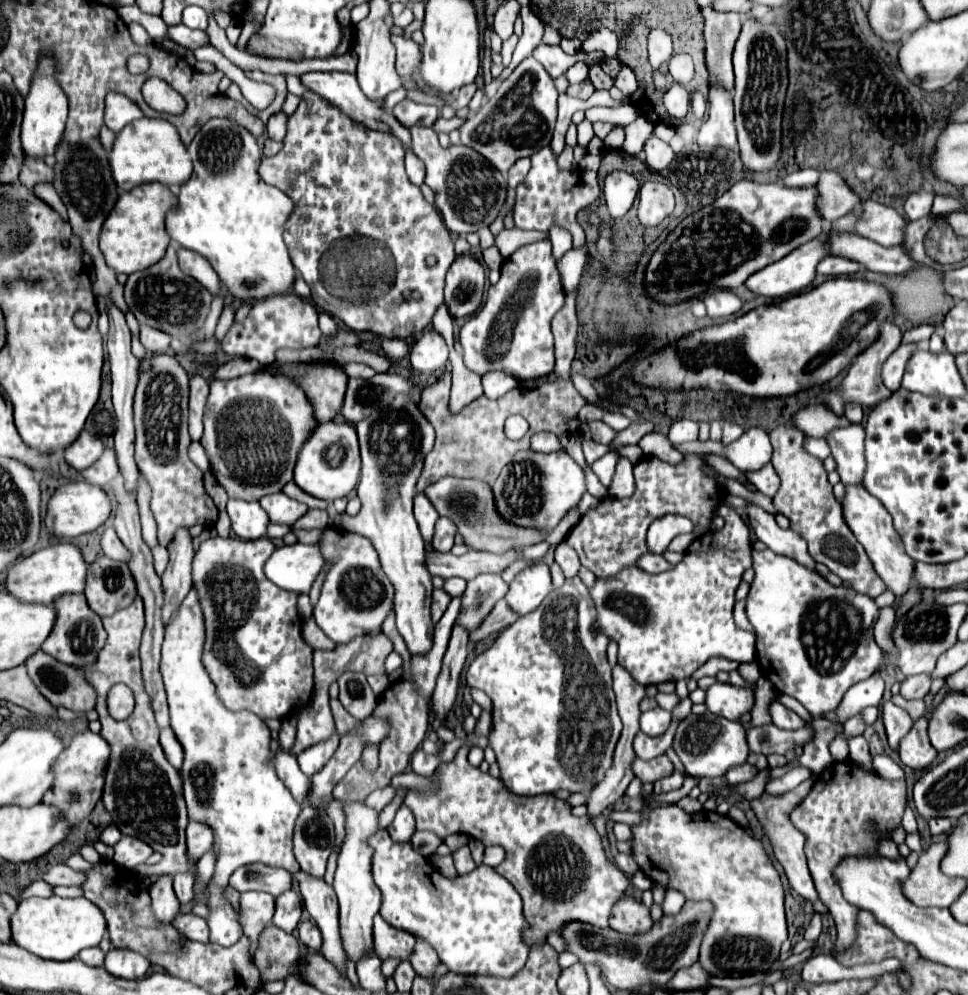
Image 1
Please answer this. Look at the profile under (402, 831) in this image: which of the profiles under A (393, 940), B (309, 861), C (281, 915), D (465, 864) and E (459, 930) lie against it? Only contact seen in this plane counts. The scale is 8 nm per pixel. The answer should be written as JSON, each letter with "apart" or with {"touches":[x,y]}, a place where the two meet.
{"A":"apart","B":"apart","C":"apart","D":"apart","E":{"touches":[395,840]}}

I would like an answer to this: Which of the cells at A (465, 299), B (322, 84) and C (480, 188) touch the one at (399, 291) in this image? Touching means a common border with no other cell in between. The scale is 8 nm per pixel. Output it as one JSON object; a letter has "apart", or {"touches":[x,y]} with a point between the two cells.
{"A":{"touches":[444,279]},"B":{"touches":[358,120]},"C":{"touches":[442,220]}}

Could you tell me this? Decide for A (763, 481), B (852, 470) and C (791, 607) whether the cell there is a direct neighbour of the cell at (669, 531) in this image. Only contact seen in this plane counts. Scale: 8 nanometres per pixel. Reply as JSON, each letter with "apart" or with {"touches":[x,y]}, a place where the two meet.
{"A":"apart","B":"apart","C":"apart"}

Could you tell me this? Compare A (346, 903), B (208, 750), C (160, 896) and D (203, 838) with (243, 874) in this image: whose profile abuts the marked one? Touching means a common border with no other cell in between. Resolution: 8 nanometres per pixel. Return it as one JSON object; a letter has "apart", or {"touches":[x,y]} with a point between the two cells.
{"A":"apart","B":{"touches":[260,862]},"C":"apart","D":"apart"}

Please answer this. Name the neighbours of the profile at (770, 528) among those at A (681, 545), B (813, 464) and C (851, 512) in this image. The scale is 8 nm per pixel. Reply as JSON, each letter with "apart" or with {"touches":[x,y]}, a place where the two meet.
{"A":"apart","B":{"touches":[804,543]},"C":"apart"}

